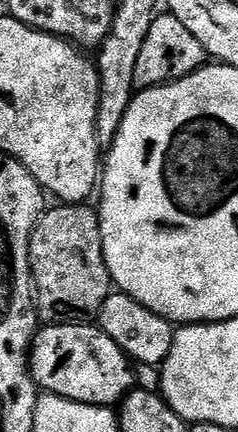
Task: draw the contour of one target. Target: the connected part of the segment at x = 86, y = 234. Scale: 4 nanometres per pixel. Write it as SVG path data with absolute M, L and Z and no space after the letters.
M61 203L40 217L30 242L30 262L36 311L45 325L86 324L99 317L106 298L114 291L102 250L100 214L87 203Z

